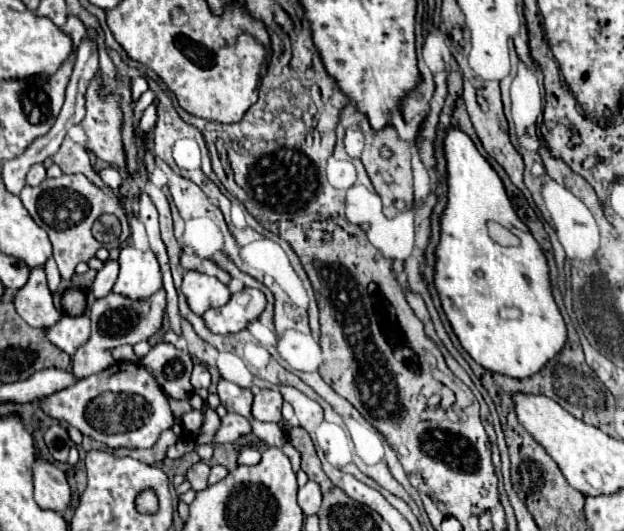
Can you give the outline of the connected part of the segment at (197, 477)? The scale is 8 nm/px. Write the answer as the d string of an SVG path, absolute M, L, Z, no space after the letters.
M198 461L198 463L194 463L194 465L188 469L186 479L190 481L190 485L192 485L194 491L202 491L202 489L206 489L208 473L210 473L210 467L208 467L204 461Z

